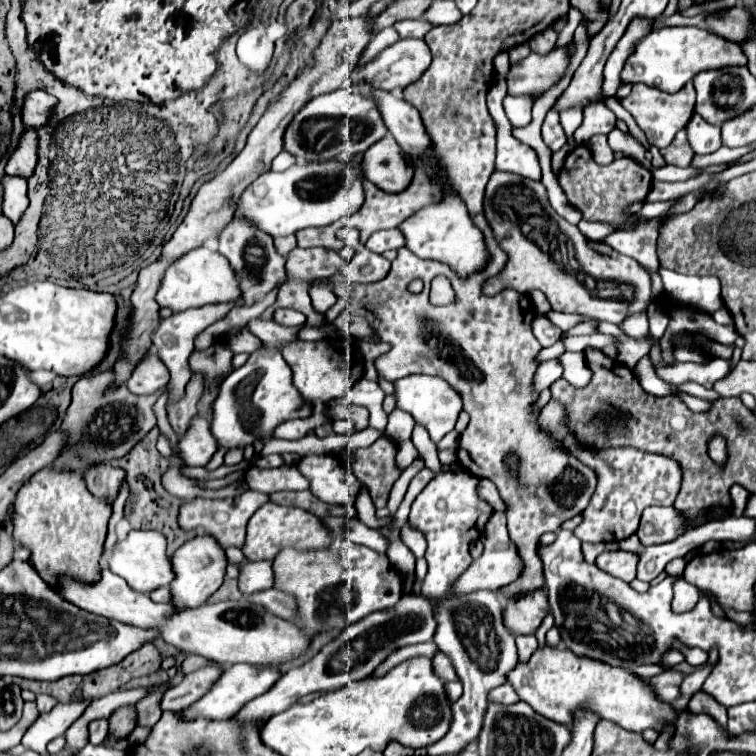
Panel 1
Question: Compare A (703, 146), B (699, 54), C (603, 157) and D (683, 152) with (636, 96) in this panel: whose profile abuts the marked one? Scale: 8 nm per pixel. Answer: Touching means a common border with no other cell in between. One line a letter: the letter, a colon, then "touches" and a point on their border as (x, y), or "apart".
A: touches (689, 120)
B: touches (658, 87)
C: apart
D: touches (674, 138)

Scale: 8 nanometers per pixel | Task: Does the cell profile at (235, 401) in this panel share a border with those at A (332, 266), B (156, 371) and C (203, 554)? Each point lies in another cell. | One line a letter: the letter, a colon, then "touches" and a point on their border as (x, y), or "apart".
A: touches (266, 319)
B: apart
C: apart

